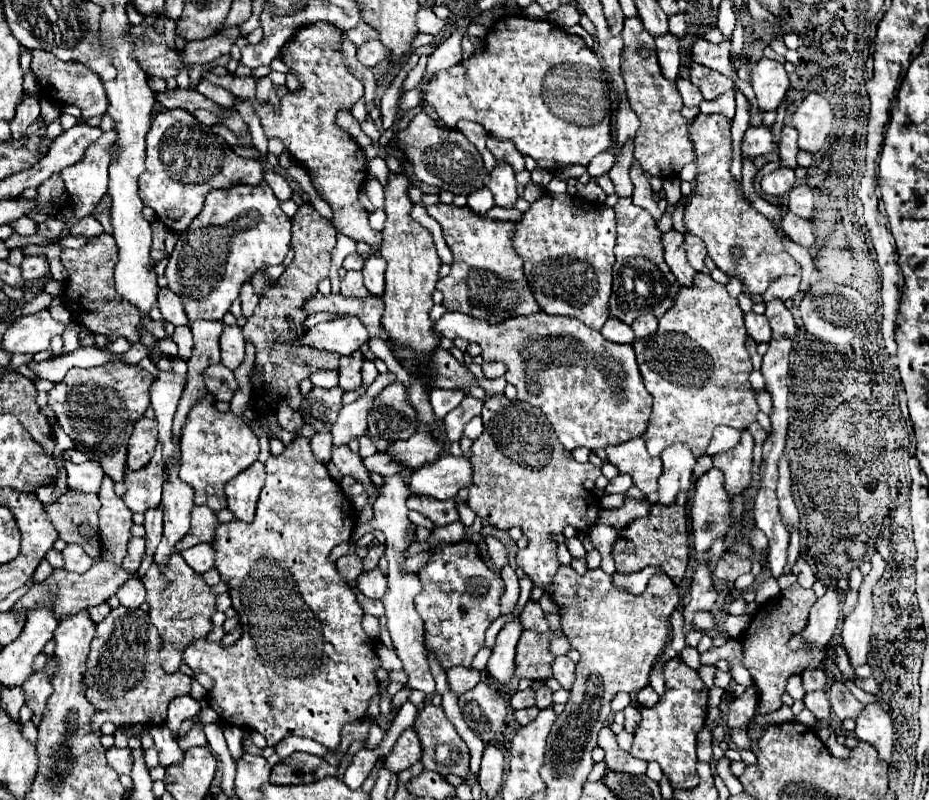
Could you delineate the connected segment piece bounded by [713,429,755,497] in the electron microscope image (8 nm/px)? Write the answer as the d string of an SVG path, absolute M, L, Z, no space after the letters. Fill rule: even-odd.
M745 429L741 435L741 441L733 449L713 457L713 467L723 471L725 489L731 497L745 491L745 487L751 483L753 447L755 447L755 441L753 441L751 433Z

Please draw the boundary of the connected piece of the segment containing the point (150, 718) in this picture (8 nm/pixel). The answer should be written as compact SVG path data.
M113 609L95 629L91 653L87 661L87 699L97 713L93 727L99 729L105 721L123 725L161 725L165 723L167 705L179 695L191 691L191 679L177 671L165 673L159 665L159 633L141 609Z

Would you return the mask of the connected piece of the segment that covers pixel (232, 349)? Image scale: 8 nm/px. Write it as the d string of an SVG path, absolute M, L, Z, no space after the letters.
M225 325L223 335L221 335L221 357L223 365L231 371L235 371L243 361L245 361L245 339L241 329Z

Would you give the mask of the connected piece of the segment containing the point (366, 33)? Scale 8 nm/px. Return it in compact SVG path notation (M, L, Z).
M361 21L357 27L349 29L347 37L349 37L349 41L353 41L357 47L359 47L359 45L363 45L365 41L369 41L369 39L377 39L377 35L373 35L373 33L371 33L371 29L369 29L369 25L365 25L363 21Z

